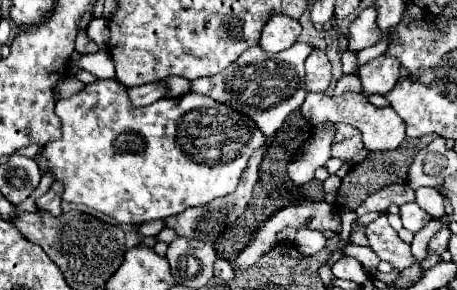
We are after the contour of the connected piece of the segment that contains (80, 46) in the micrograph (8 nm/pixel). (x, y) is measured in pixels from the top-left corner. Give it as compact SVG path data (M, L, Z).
M84 32L78 34L78 38L76 38L76 52L78 52L78 54L82 54L82 56L84 56L84 54L96 54L98 50L100 50L100 46L94 44Z

